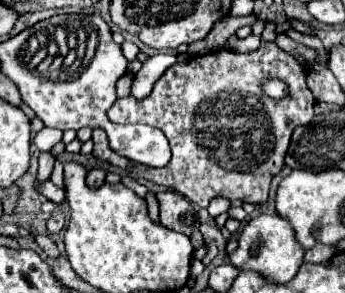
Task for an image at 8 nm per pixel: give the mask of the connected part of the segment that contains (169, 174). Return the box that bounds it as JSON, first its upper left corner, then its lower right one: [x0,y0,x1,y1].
[93,42,315,208]

